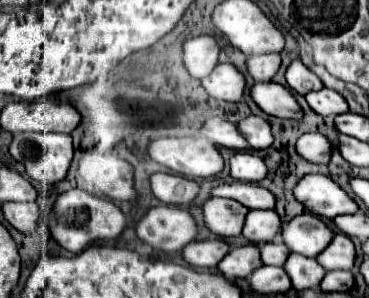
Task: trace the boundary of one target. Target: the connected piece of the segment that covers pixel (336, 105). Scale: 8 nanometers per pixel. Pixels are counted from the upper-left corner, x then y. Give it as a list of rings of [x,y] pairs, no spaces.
[[[329,88],[309,92],[309,94],[305,94],[305,100],[321,116],[337,116],[337,114],[343,114],[349,110],[345,98],[339,92],[329,90]]]

